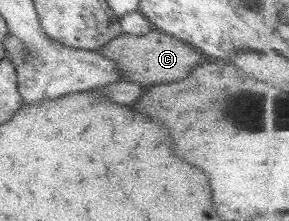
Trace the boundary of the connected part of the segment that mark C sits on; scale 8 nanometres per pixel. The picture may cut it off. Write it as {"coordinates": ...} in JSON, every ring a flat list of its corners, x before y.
{"coordinates":[[152,29,146,35,141,36,119,35,116,39,109,41,107,45,103,45,97,52,115,61,119,72,123,74,123,80,139,83,144,87,151,86,153,83,179,81,187,77,193,67,212,60,189,43,180,41,157,29]]}

